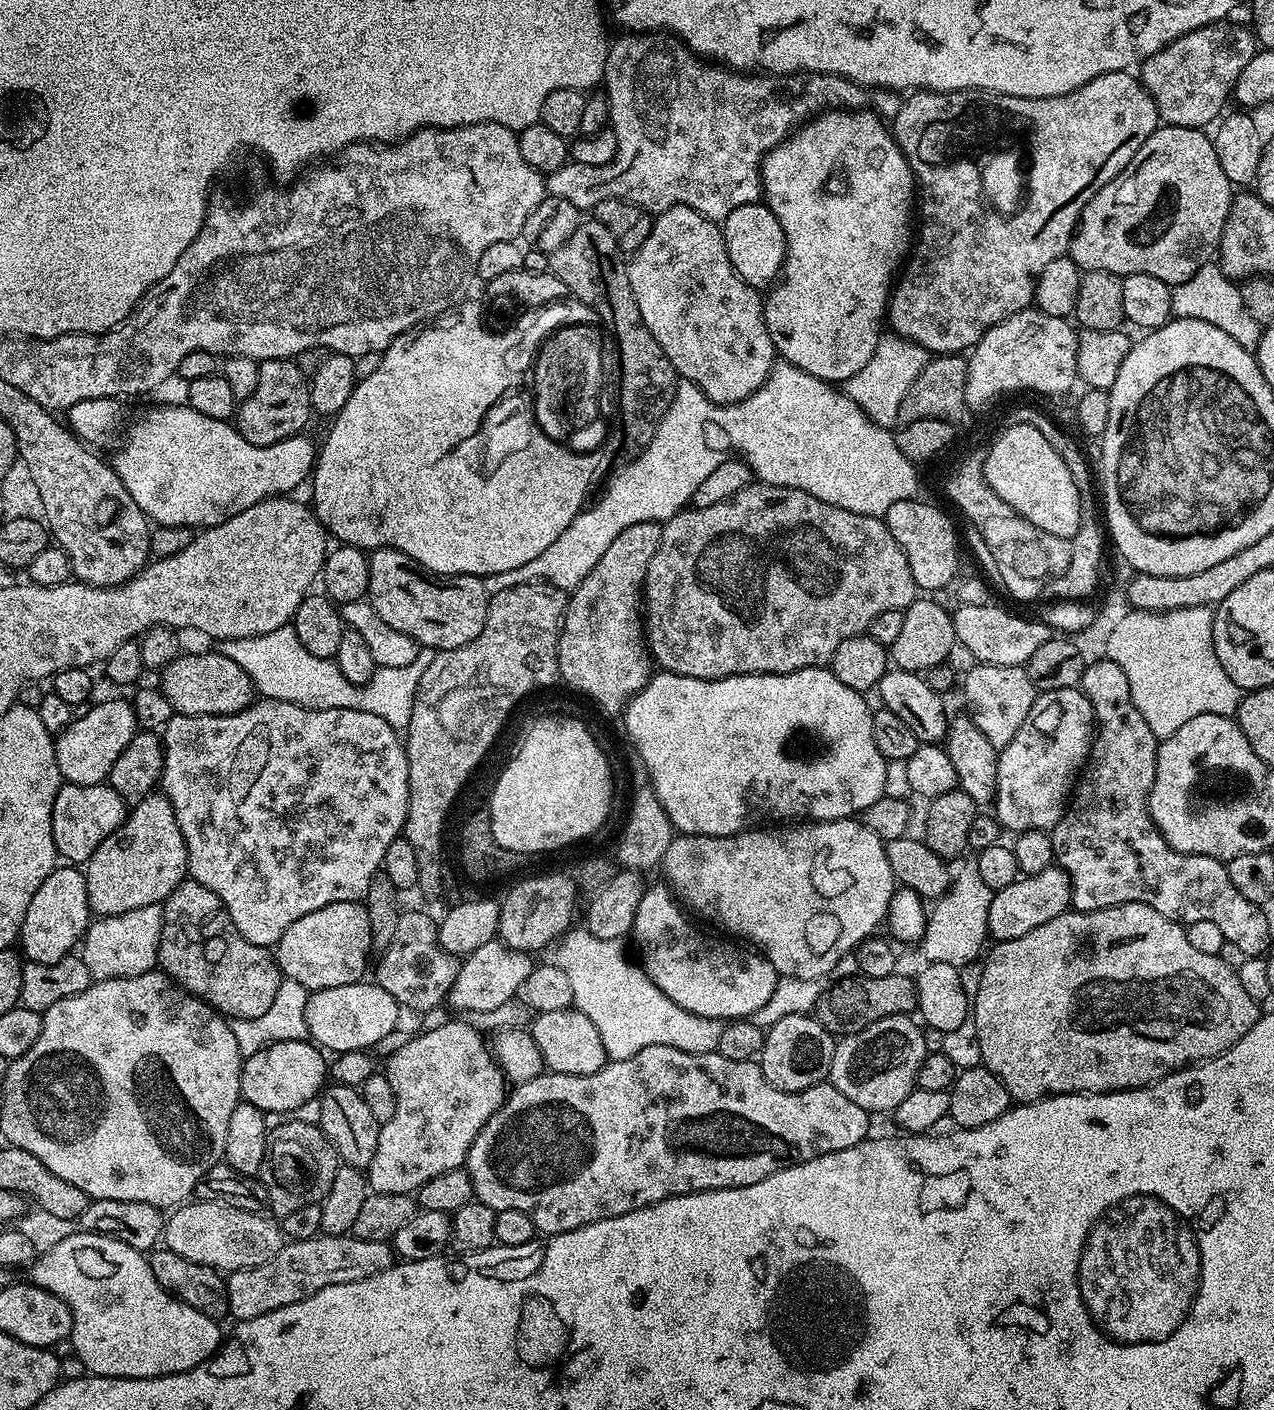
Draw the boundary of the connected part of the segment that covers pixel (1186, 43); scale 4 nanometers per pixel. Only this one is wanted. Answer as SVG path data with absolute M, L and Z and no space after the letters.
M1225 18L1216 24L1202 26L1190 34L1182 34L1182 38L1170 42L1170 46L1158 50L1158 54L1146 58L1144 63L1139 65L1138 79L1150 94L1150 98L1154 98L1156 109L1164 124L1203 129L1208 126L1204 124L1211 125L1225 111L1224 103L1233 95L1242 70L1246 70L1246 62L1250 62L1250 58L1254 58L1258 51L1258 41L1253 29L1231 24L1232 22L1231 19Z

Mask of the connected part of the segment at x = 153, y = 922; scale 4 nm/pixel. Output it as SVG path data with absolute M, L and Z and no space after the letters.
M159 904L138 906L138 910L126 910L126 914L107 917L108 944L96 944L92 948L92 956L83 957L86 970L90 970L93 981L113 980L137 976L143 972L151 972L157 967L160 931L164 925L164 910Z

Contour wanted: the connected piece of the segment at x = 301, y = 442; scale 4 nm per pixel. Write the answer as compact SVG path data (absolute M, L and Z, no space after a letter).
M184 402L152 408L137 424L131 424L127 425L124 445L122 440L110 463L118 478L122 478L122 486L130 490L130 498L138 502L144 515L156 526L193 530L213 528L272 496L295 493L292 491L309 479L314 467L314 452L307 435L291 436L268 448L254 446L254 442L246 442L229 421L206 418Z

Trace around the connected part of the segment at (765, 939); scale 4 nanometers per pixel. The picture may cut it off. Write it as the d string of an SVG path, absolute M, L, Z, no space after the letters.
M849 818L847 820L800 822L797 824L800 824L797 828L788 828L792 826L760 826L755 830L739 832L733 836L677 835L670 842L662 861L665 876L663 879L672 889L673 896L680 901L689 913L695 914L697 912L698 915L705 916L706 919L713 920L716 924L721 924L726 931L733 932L733 934L728 933L733 937L741 936L741 938L736 938L741 941L749 940L749 942L744 942L759 949L780 976L798 978L801 982L820 979L823 981L828 972L843 956L849 955L867 936L873 935L879 929L876 928L879 924L881 927L885 923L891 896L896 892L898 883L896 876L892 873L890 858L884 849L885 841L880 840L878 834L874 834L874 830L867 828L859 819Z

